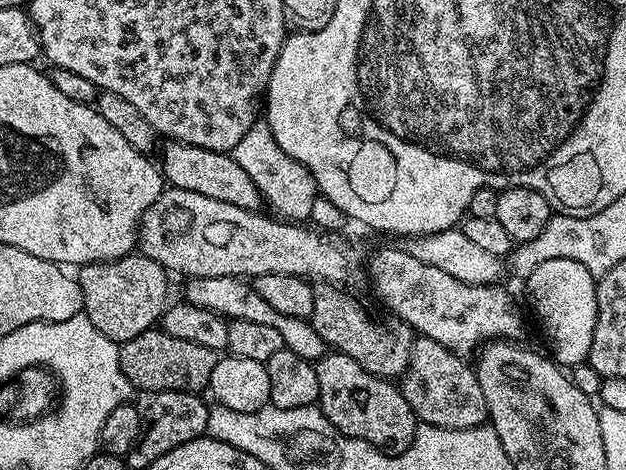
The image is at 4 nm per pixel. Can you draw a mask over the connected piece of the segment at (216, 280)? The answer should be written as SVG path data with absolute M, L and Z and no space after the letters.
M190 277L183 282L183 300L194 307L202 307L206 311L214 311L220 317L233 321L249 321L250 323L266 323L266 327L274 327L278 335L282 335L284 348L294 351L294 355L302 355L302 359L317 362L326 352L324 341L314 331L311 320L303 317L282 315L258 295L258 291L247 280L238 277Z

